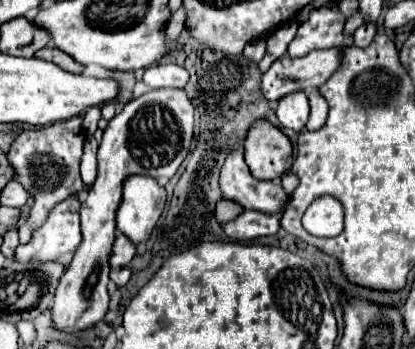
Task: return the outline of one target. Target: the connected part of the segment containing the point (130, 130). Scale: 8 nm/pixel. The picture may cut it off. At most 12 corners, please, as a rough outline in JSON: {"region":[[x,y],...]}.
{"region":[[157,88],[109,120],[81,204],[83,242],[59,280],[55,328],[107,312],[123,180],[171,178],[195,108]]}

